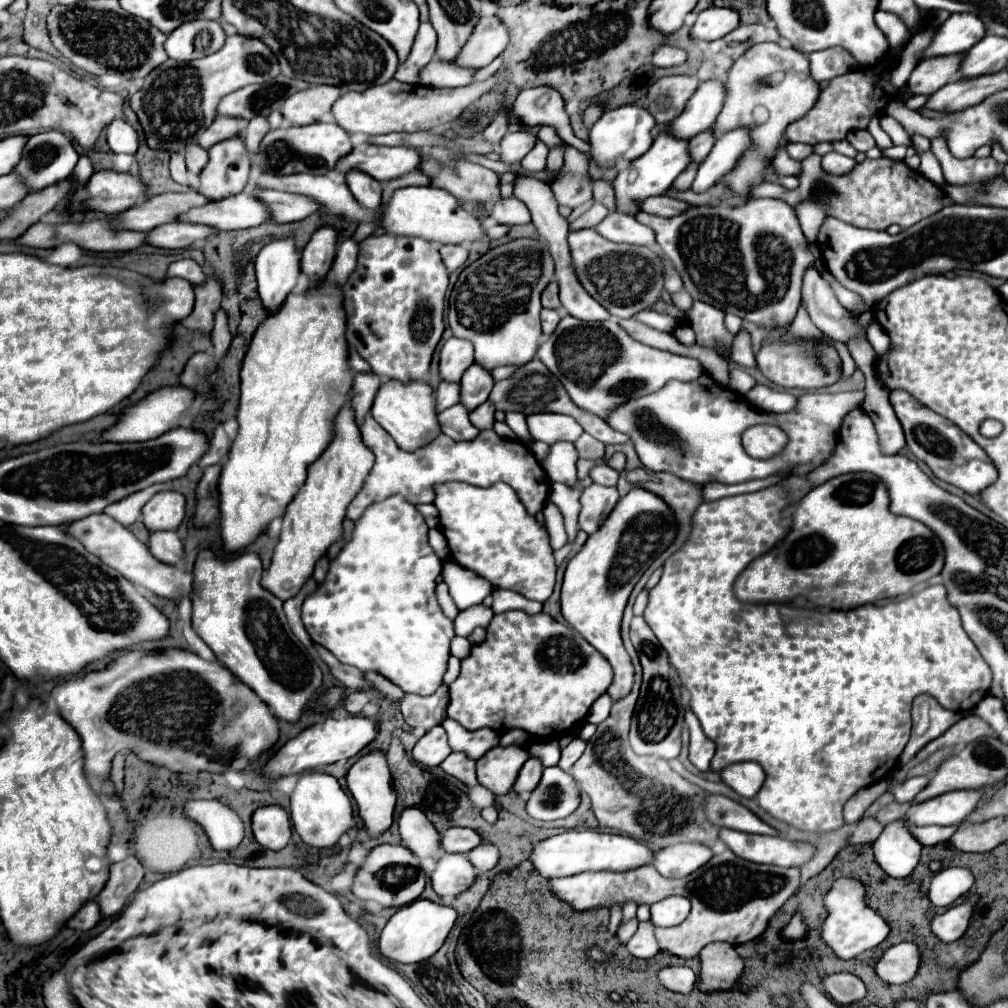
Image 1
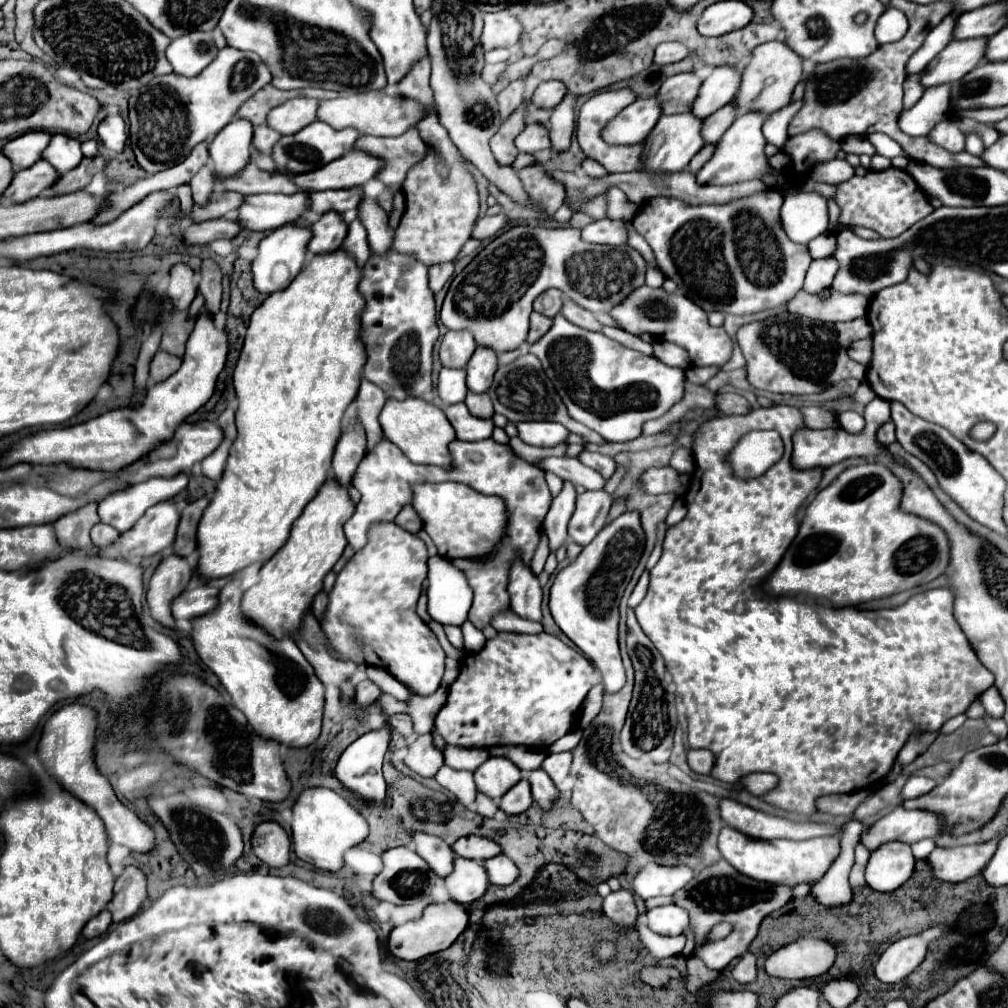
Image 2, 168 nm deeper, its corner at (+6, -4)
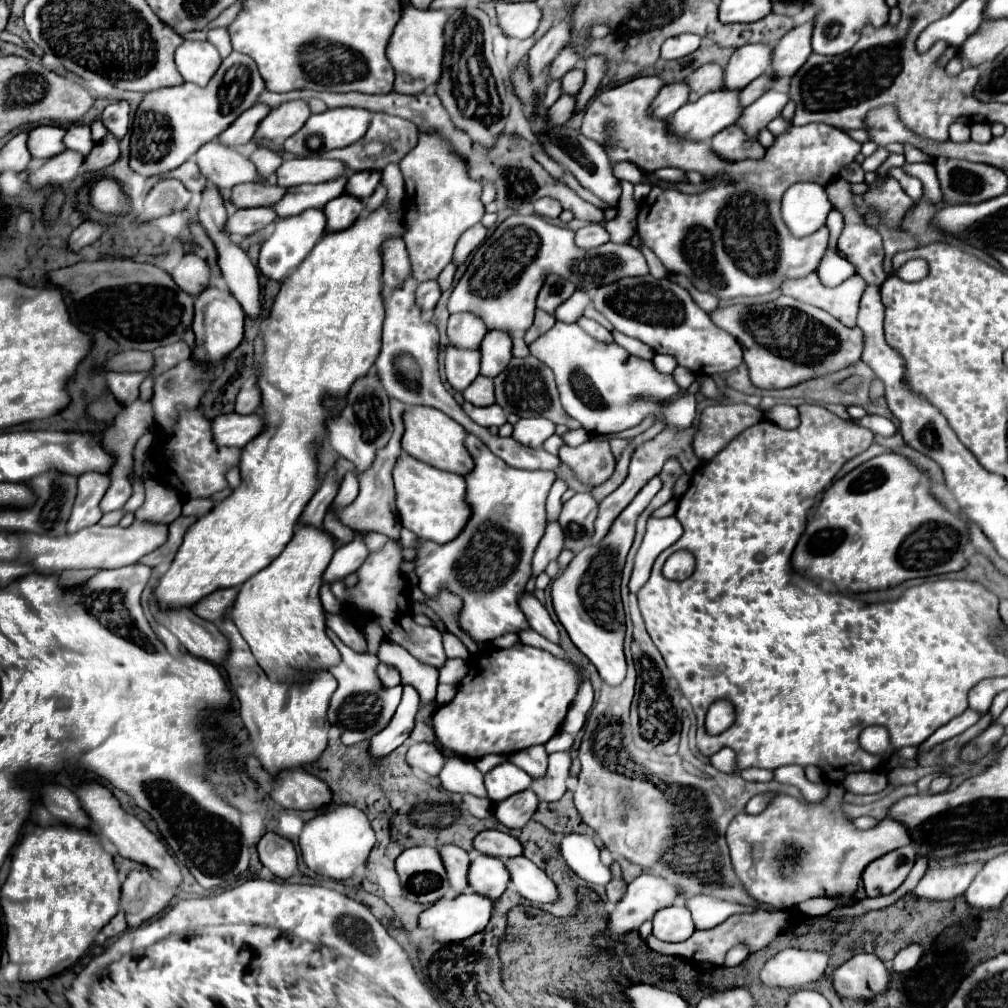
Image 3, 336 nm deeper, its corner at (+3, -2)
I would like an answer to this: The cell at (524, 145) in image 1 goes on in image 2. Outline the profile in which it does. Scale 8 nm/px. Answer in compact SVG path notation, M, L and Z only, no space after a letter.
M527 124L525 130L515 138L515 148L525 154L535 154L545 148L551 148L547 128L541 124Z

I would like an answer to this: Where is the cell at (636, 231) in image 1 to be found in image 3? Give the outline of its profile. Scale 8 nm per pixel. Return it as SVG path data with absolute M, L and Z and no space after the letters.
M588 224L580 230L576 230L576 246L578 248L584 248L584 250L590 250L590 248L596 248L596 246L602 246L610 240L610 236L606 234L606 228L604 224Z

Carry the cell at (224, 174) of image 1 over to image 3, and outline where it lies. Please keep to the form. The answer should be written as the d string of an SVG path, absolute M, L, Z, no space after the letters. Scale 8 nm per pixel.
M254 104L250 110L246 110L242 116L238 116L238 120L234 124L230 124L218 136L218 140L226 146L244 146L246 142L250 142L254 138L258 124L270 114L270 110L272 108L268 104Z

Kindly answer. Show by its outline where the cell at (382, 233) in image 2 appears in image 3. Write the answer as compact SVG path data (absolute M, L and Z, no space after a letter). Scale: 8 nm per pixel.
M390 238L384 244L382 258L384 258L384 284L390 290L402 286L402 282L412 276L410 258L406 254L406 248L404 248L402 238L396 238L396 240Z

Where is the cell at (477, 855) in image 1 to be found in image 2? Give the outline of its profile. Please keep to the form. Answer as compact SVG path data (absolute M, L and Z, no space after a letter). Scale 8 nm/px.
M497 854L493 858L487 858L485 860L485 870L487 870L487 876L489 876L489 882L491 884L501 884L501 886L507 886L511 884L515 878L517 878L517 868L515 864L503 856L503 854Z

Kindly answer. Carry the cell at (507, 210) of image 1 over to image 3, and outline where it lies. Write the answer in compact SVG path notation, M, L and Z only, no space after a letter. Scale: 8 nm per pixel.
M476 224L476 226L472 226L470 230L466 230L466 232L460 236L460 240L458 240L456 248L454 248L452 262L454 262L456 266L464 264L466 258L470 256L470 252L474 252L476 248L480 248L480 246L484 244L486 236L488 236L488 230L486 230L482 224Z

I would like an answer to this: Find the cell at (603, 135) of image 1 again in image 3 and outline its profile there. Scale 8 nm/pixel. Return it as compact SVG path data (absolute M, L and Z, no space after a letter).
M684 80L666 84L660 90L660 94L654 100L654 104L650 106L650 114L660 116L660 118L672 116L680 106L684 106L688 102L688 94L690 94L690 86Z

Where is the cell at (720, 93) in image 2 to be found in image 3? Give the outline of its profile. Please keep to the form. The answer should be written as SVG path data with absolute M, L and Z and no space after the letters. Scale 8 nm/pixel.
M746 44L738 48L726 64L724 88L744 88L758 76L770 70L772 46L770 44Z

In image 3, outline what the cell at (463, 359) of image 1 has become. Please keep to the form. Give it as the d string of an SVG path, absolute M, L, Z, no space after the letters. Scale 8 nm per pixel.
M458 312L448 320L448 338L450 342L454 342L454 346L480 346L486 332L488 328L484 320L472 312Z

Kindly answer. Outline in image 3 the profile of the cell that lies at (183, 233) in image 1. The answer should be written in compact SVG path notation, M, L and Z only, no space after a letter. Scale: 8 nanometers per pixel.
M270 206L246 208L246 210L236 210L234 214L230 214L226 222L226 230L236 236L248 236L276 220L278 220L278 214Z

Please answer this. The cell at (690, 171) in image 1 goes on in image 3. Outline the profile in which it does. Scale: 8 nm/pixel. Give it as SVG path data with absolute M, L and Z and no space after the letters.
M728 126L722 132L718 132L710 140L712 148L724 156L726 160L744 160L744 158L762 158L764 156L764 146L750 138L740 126Z

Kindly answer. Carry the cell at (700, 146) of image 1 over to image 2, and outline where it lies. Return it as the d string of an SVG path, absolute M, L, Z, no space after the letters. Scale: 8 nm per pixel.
M731 104L723 106L721 110L711 114L709 118L705 118L703 128L701 128L701 136L703 136L705 144L717 144L733 120L735 120L735 108Z

